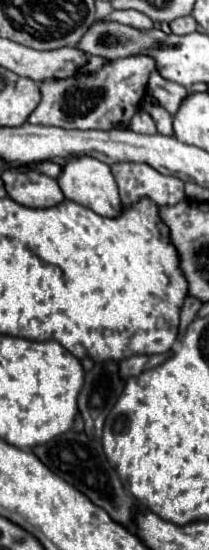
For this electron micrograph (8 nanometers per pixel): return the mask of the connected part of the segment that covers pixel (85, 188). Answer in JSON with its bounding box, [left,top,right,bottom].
[57,156,123,218]

